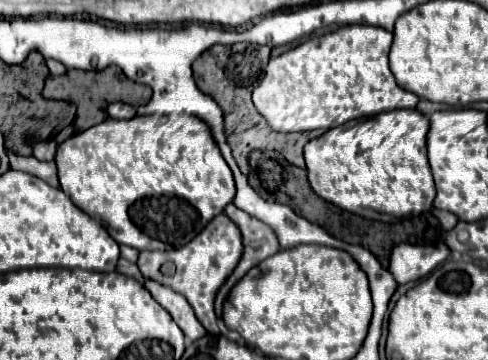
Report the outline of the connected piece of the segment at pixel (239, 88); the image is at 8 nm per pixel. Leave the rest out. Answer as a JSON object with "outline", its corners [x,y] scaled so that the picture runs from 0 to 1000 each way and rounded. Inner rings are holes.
{"outline":[[[477,122],[477,128],[432,128],[420,139],[400,172],[395,172],[395,211],[420,261],[428,261],[457,306],[461,322],[461,372],[465,394],[477,417],[477,439],[486,444],[498,483],[510,483],[510,422],[514,417],[568,417],[584,433],[588,450],[625,467],[621,439],[621,406],[658,372],[658,361],[645,367],[605,367],[605,372],[572,372],[555,361],[555,350],[543,339],[543,328],[527,311],[527,300],[514,283],[514,250],[523,233],[539,217],[543,183],[551,172],[551,128],[518,128],[518,122]]]}

